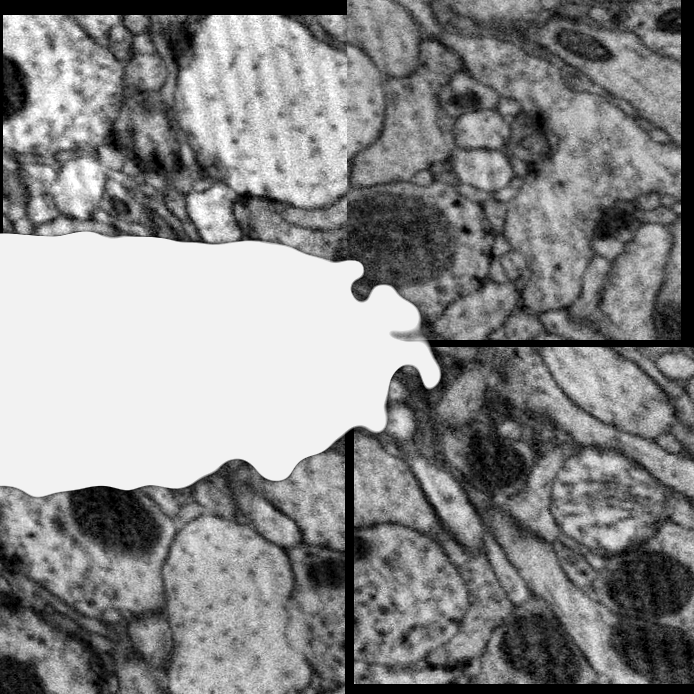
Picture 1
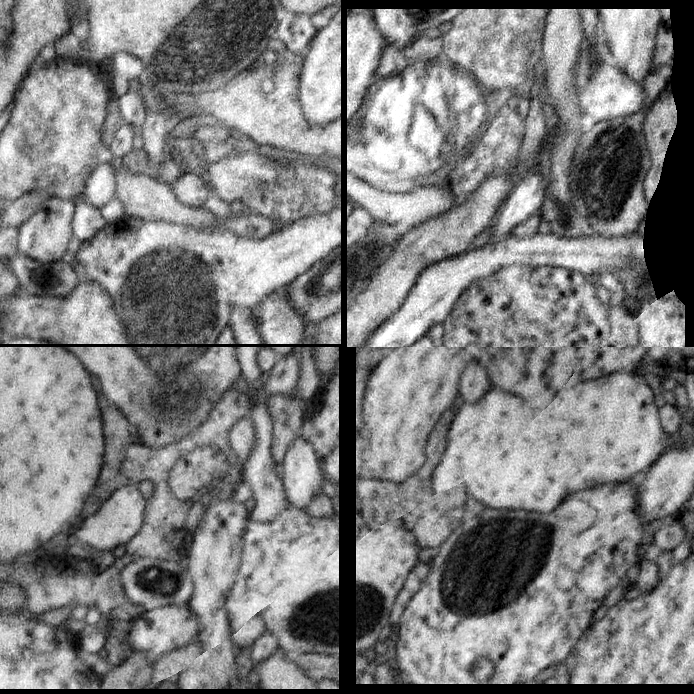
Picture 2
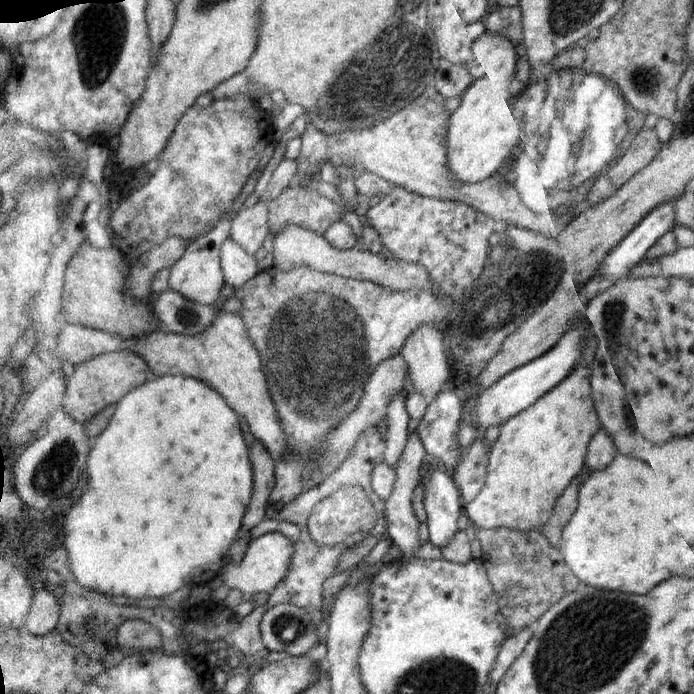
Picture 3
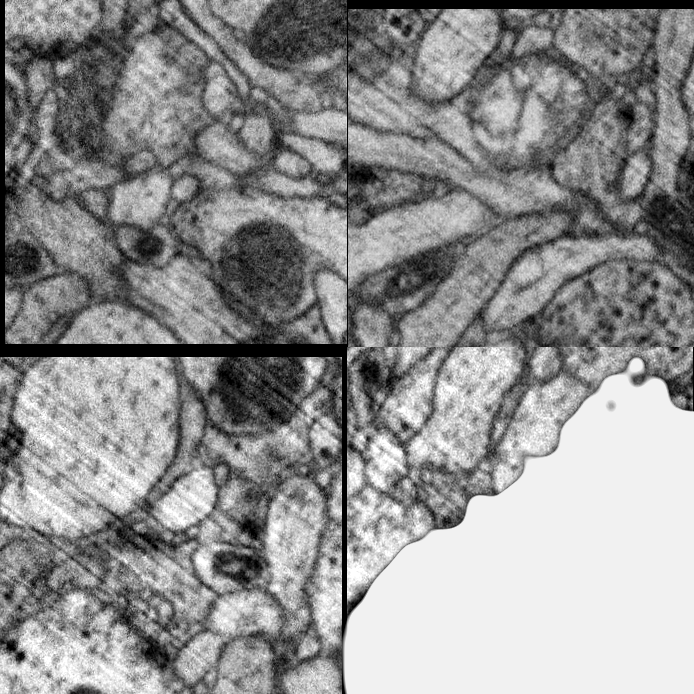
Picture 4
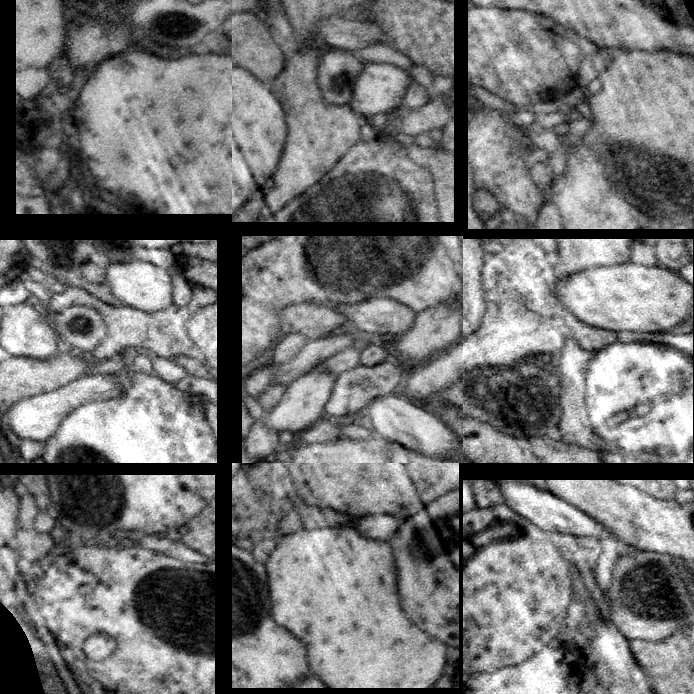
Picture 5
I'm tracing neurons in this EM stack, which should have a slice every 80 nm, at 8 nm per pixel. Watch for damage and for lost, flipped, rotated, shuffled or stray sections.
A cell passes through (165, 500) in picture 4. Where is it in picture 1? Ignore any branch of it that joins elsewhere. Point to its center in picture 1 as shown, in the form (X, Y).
(211, 211)

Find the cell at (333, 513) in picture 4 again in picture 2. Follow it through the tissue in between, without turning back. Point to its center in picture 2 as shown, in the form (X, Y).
(270, 500)

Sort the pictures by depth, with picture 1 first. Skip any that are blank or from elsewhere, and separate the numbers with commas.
1, 5, 3, 2, 4

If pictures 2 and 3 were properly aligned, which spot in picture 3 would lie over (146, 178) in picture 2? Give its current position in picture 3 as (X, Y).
(299, 224)

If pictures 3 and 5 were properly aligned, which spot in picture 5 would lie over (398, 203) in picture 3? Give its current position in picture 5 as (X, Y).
(534, 255)

